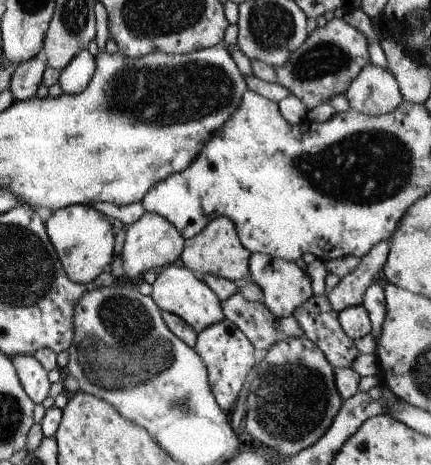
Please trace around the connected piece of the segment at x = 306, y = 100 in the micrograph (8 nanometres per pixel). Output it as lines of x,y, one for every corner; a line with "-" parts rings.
329,16
321,20
314,31
308,32
306,40
288,56
282,66
273,70
276,74
275,83
286,88
309,111
328,101
334,94
343,94
346,86
368,64
366,38
343,19
337,20

